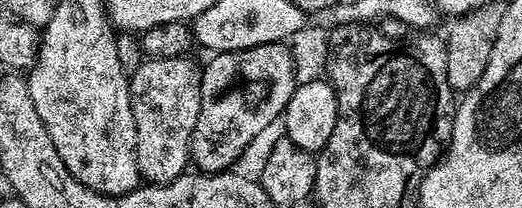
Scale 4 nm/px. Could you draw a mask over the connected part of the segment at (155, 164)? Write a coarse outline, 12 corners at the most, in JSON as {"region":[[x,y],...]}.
{"region":[[187,56],[129,75],[138,173],[191,165],[202,72]]}

